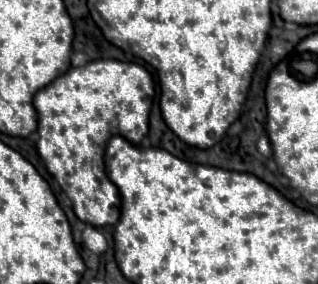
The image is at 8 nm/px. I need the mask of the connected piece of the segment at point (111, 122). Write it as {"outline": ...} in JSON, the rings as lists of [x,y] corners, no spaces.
{"outline":[[[92,60],[84,66],[70,68],[58,76],[52,84],[42,88],[34,96],[34,108],[38,112],[38,154],[44,160],[48,172],[56,178],[60,188],[72,200],[74,214],[96,228],[114,226],[120,216],[120,194],[104,172],[104,150],[112,136],[122,136],[132,144],[140,144],[148,132],[148,114],[154,98],[154,82],[150,72],[134,62],[120,60]]]}

